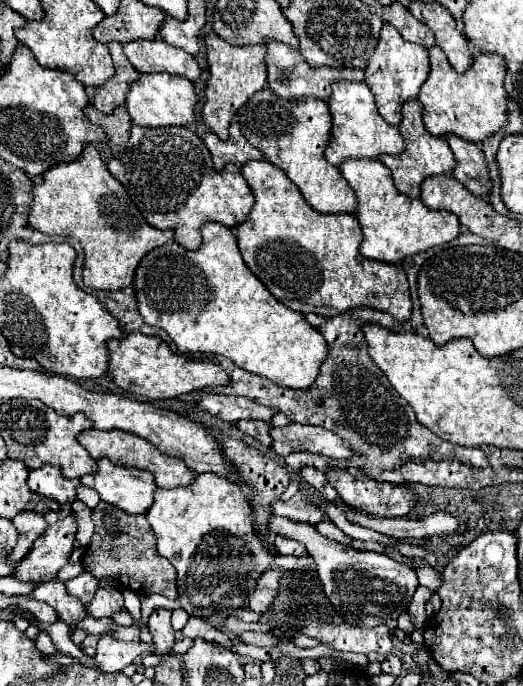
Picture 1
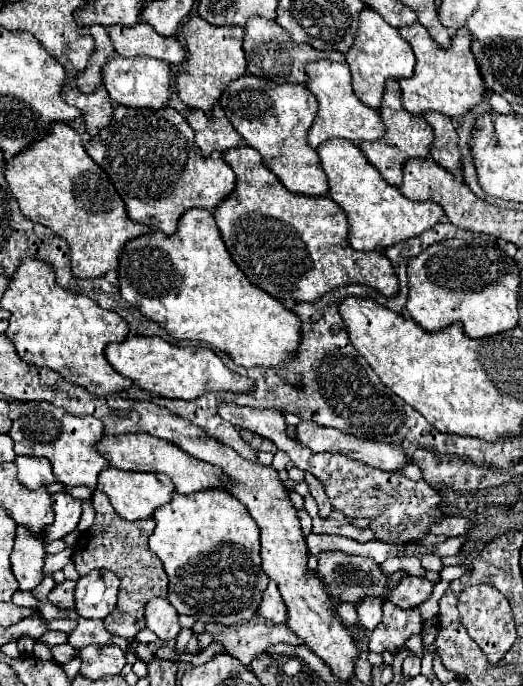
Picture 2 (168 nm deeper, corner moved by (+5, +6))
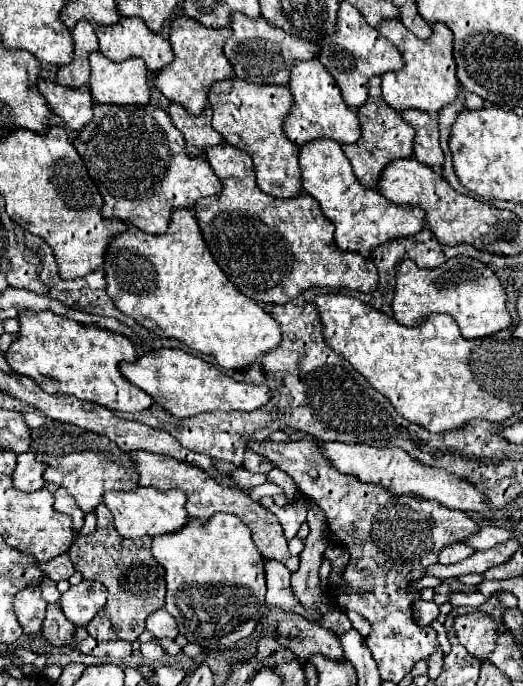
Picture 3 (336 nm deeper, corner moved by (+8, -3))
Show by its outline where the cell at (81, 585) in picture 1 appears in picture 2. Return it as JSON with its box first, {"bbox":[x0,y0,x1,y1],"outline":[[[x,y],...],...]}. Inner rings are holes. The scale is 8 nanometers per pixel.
{"bbox":[47,580,75,610],"outline":[[[65,580],[63,584],[57,584],[57,586],[49,592],[47,600],[49,600],[53,606],[57,606],[59,610],[73,610],[73,604],[75,604],[73,594],[75,594],[75,582]]]}

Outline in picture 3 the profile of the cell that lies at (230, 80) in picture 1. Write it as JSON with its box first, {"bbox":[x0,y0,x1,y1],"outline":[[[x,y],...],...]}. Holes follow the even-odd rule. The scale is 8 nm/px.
{"bbox":[154,15,234,115],"outline":[[[186,15],[182,19],[174,19],[170,25],[170,37],[168,37],[172,43],[174,61],[166,69],[158,71],[154,85],[172,103],[178,103],[178,105],[186,107],[190,113],[200,115],[208,103],[206,97],[208,97],[212,85],[216,81],[234,77],[232,65],[228,63],[228,59],[224,55],[224,43],[226,43],[228,35],[232,35],[232,31],[228,27],[226,29],[208,29]]]}

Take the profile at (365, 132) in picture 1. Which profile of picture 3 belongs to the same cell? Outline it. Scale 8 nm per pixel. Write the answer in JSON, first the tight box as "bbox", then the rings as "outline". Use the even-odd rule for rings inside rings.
{"bbox":[284,59,362,147],"outline":[[[318,59],[310,61],[296,61],[292,65],[292,77],[290,77],[290,91],[294,95],[294,105],[290,115],[284,121],[284,131],[292,143],[298,147],[306,145],[314,139],[334,139],[338,143],[356,143],[362,135],[358,113],[350,109],[340,93],[340,87],[336,87],[336,79],[332,79],[326,71],[326,67]]]}

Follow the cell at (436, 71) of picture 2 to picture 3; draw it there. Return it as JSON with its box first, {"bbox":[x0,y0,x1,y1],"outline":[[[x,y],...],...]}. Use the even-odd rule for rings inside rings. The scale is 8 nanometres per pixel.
{"bbox":[378,19,460,115],"outline":[[[386,19],[384,23],[378,25],[378,31],[388,41],[392,41],[404,57],[402,71],[382,75],[382,97],[398,113],[406,109],[420,109],[432,115],[442,111],[446,105],[454,103],[458,97],[460,81],[456,77],[456,63],[452,55],[454,35],[444,23],[436,23],[432,25],[432,29],[434,35],[428,41],[422,41],[416,35],[412,35],[412,31],[408,31],[398,19]]]}

